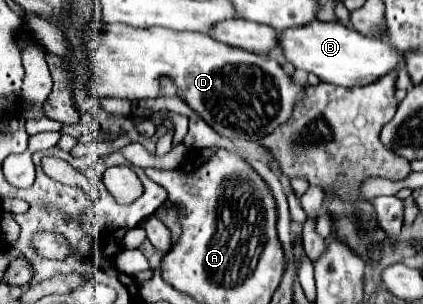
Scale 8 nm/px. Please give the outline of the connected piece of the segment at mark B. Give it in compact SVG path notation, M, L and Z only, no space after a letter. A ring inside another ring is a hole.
M312 21L310 25L304 25L300 29L286 29L280 33L280 47L284 51L284 57L296 69L304 69L308 73L314 73L320 81L342 87L370 85L372 81L378 81L384 75L402 69L406 65L404 55L396 51L392 45L360 35L358 31L338 21L334 23Z

